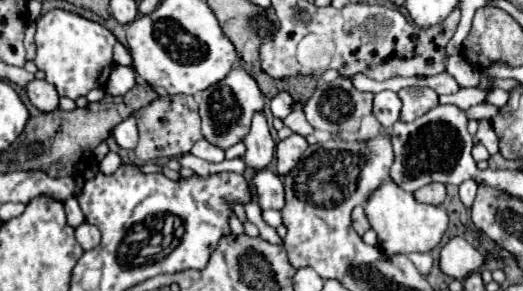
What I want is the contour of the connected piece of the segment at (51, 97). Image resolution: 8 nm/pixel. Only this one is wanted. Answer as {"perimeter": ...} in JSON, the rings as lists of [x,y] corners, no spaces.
{"perimeter":[[[32,79],[26,83],[26,91],[32,105],[38,107],[40,111],[54,111],[58,107],[58,93],[48,81]]]}

